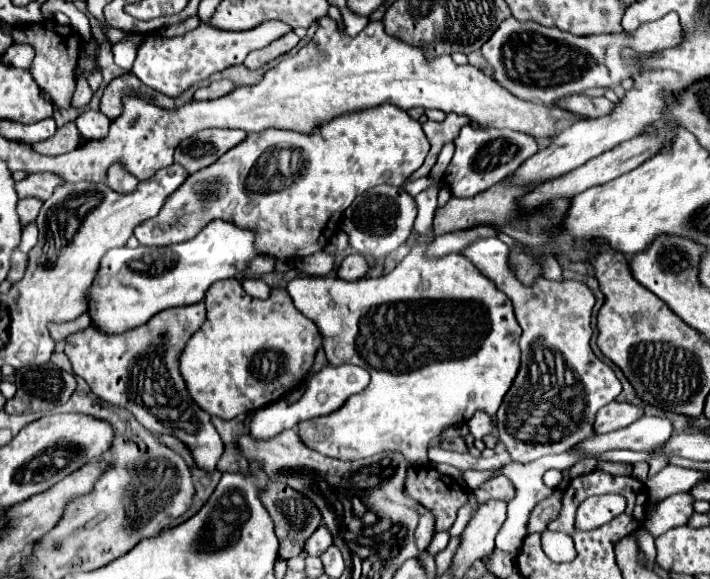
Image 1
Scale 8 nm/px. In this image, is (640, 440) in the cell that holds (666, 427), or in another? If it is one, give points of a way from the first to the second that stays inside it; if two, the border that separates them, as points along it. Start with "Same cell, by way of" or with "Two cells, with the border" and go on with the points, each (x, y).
Same cell, by way of (653, 432)

